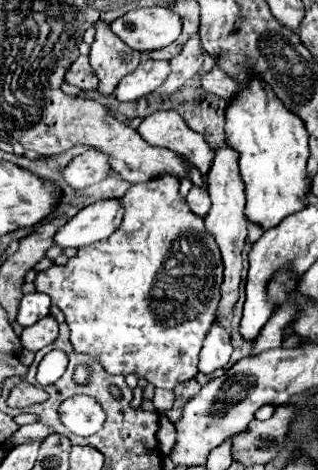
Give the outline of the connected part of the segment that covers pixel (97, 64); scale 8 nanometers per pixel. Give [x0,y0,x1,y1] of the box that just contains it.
[89,22,141,96]

